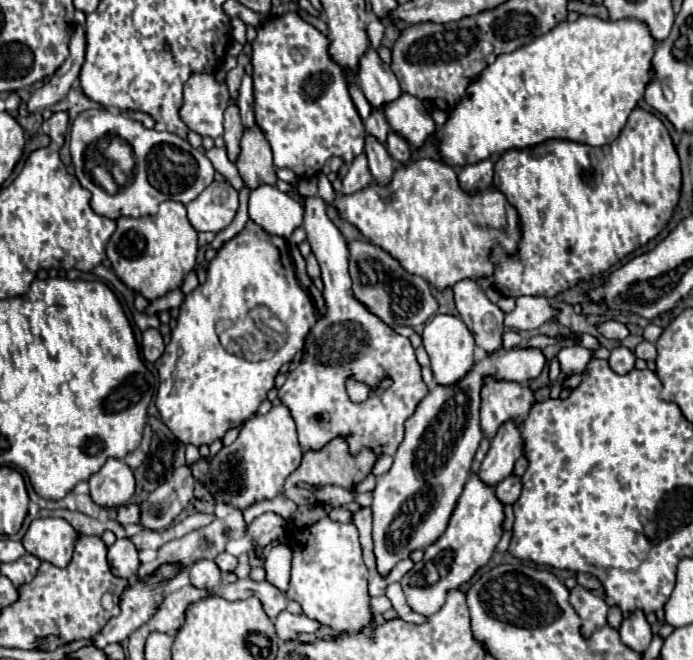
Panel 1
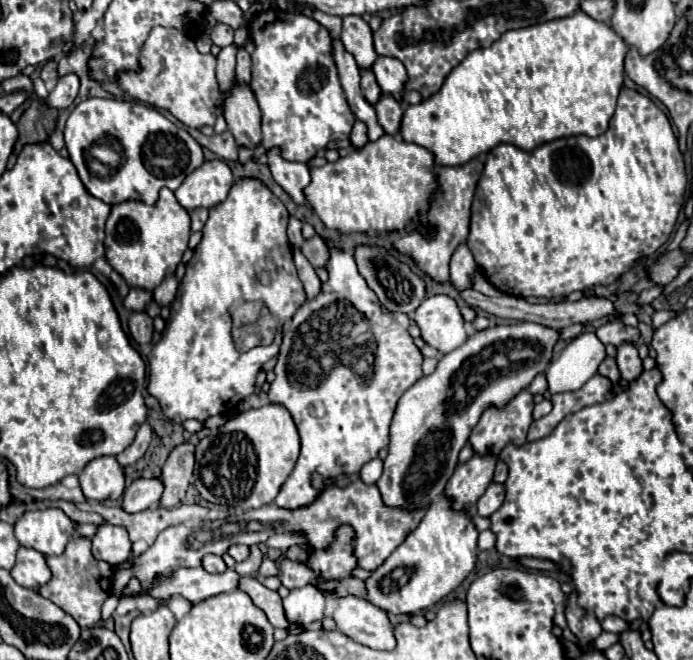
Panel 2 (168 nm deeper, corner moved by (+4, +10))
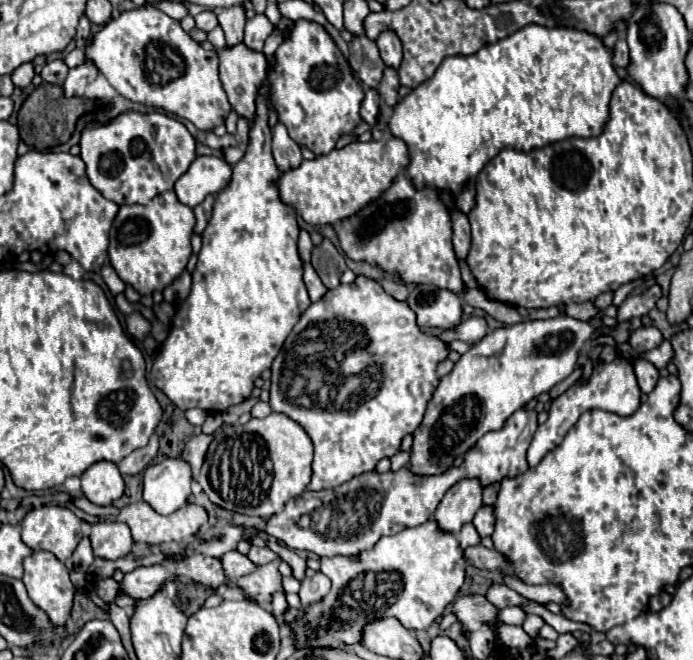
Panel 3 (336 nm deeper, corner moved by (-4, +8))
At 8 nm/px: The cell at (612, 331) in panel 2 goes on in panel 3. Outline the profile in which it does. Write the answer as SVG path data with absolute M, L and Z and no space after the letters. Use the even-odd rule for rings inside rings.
M642 326L642 328L638 328L638 330L634 330L630 334L630 346L638 354L644 354L644 352L660 346L662 340L664 340L662 332L658 328L654 328L654 326Z

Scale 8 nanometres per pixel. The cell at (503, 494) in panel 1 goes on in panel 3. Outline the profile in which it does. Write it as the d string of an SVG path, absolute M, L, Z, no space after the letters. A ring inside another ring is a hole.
M490 506L480 508L480 510L476 512L476 516L474 516L472 524L474 524L474 528L478 530L480 538L490 536L490 534L492 534L492 530L494 530L494 512L492 512L492 508L490 508Z

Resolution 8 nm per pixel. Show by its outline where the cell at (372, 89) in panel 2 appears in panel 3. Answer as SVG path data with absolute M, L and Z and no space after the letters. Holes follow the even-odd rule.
M352 36L348 42L348 62L354 68L354 72L360 76L364 86L376 88L382 72L384 72L384 62L378 54L378 46L374 40L368 36Z

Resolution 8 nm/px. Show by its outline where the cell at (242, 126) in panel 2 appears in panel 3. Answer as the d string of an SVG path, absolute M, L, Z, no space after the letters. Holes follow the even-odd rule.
M244 42L236 46L222 46L216 54L220 58L220 82L232 108L252 122L258 88L266 78L266 56L262 52L248 50Z

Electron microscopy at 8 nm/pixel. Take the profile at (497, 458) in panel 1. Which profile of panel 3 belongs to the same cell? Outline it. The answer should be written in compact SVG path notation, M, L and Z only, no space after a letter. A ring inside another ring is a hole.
M460 480L454 484L440 506L436 508L432 520L440 526L440 530L458 534L462 524L472 522L476 510L482 506L482 486L478 480Z

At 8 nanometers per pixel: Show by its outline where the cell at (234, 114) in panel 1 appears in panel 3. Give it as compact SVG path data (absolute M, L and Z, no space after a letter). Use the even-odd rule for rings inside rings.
M230 6L224 10L214 10L214 14L218 16L218 22L220 22L220 28L224 30L228 46L234 46L244 40L244 24L246 24L244 6Z

